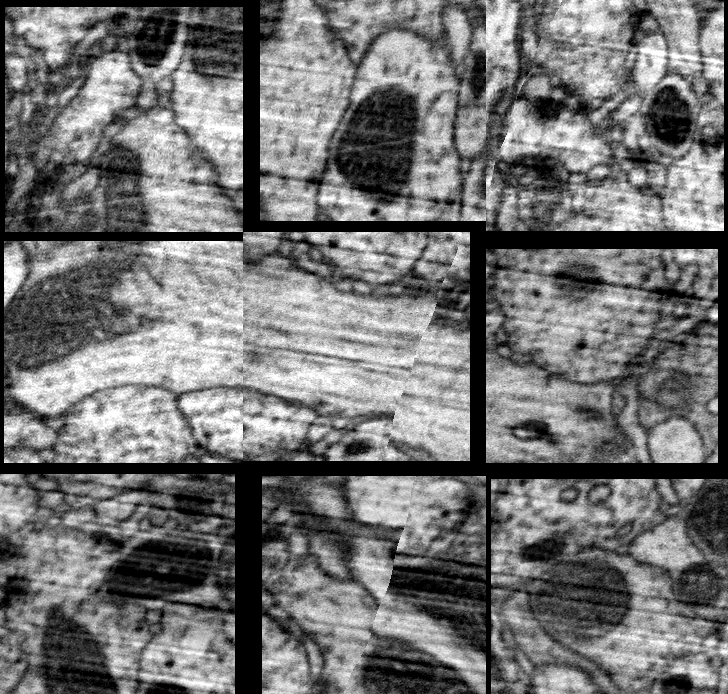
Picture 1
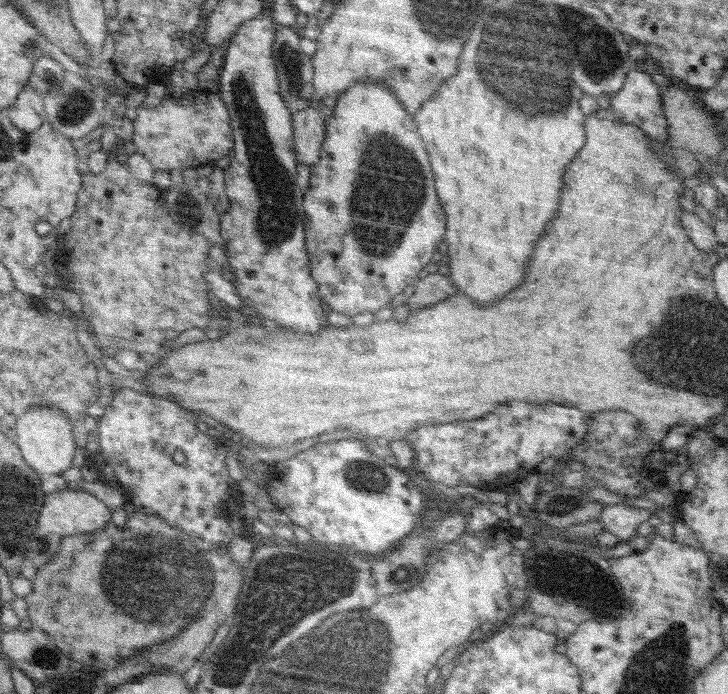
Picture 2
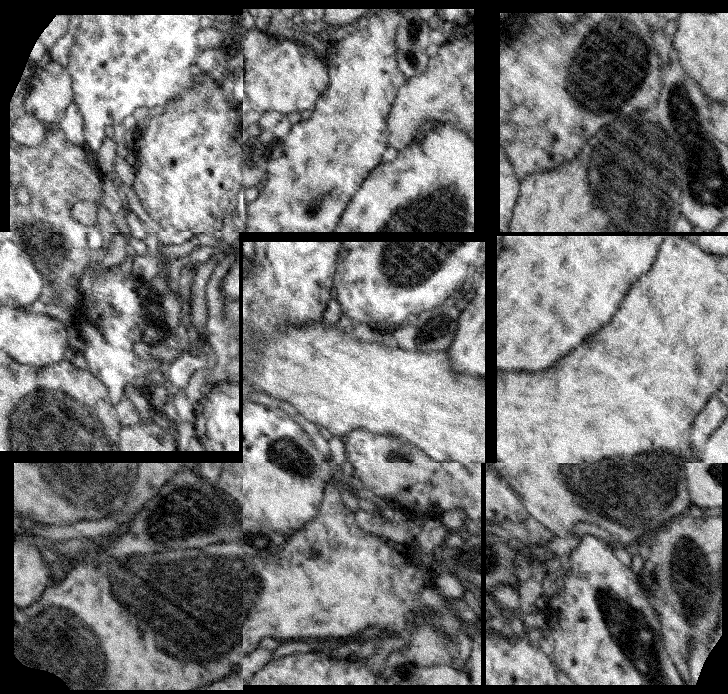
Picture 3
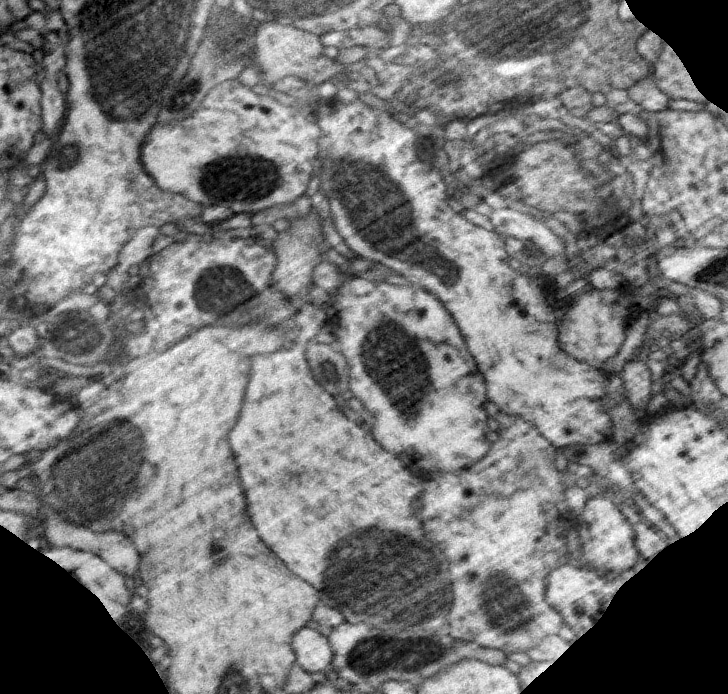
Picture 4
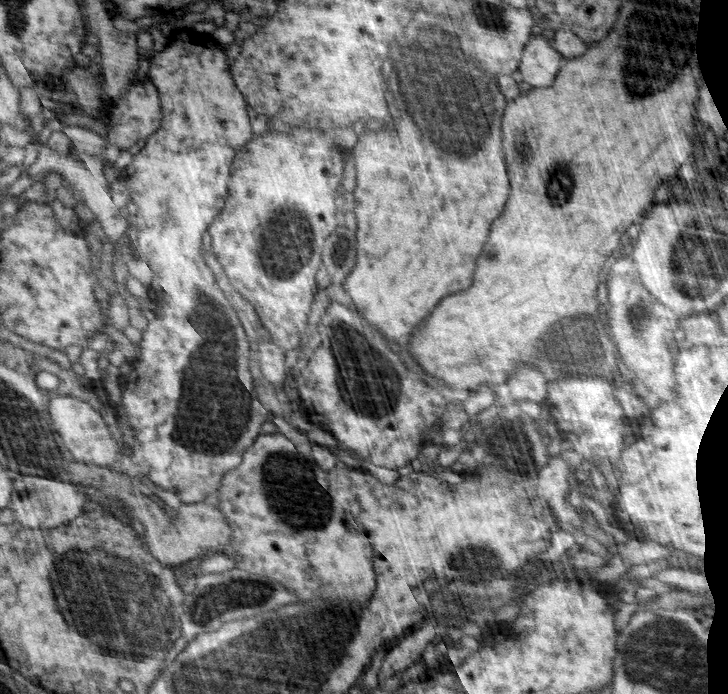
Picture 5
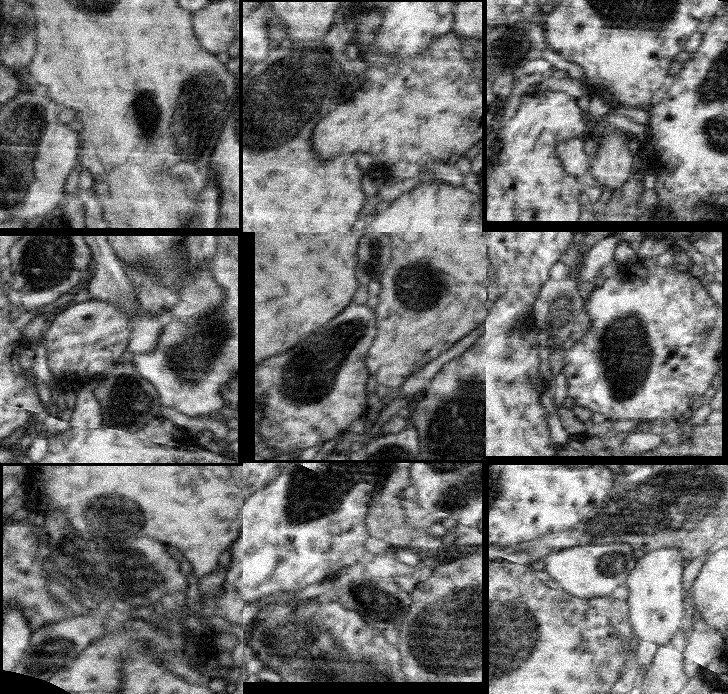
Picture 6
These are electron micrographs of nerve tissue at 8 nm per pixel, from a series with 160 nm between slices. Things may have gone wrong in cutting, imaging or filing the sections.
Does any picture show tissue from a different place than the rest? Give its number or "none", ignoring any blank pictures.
none

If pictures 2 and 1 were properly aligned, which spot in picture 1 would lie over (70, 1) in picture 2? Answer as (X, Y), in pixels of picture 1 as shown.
(671, 14)

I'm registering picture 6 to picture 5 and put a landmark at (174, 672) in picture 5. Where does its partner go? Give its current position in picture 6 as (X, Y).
(400, 675)

